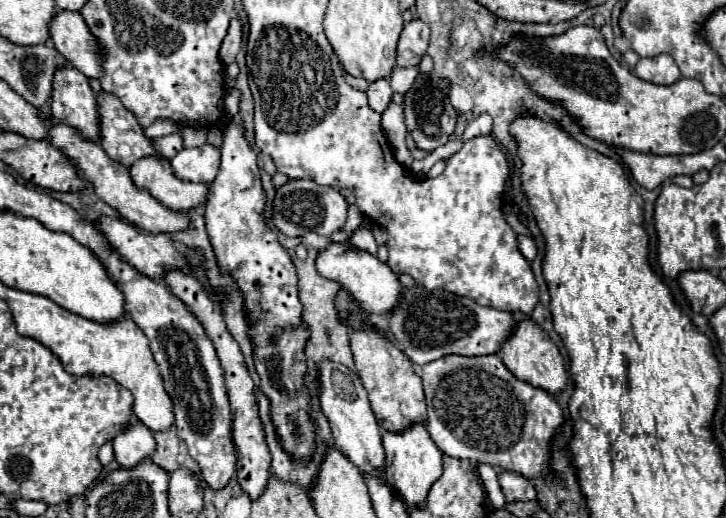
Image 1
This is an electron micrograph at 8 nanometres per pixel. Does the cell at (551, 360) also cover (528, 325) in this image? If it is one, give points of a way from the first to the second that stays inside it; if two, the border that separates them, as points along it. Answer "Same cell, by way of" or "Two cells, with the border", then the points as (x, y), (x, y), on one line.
Same cell, by way of (539, 360), (537, 351)

